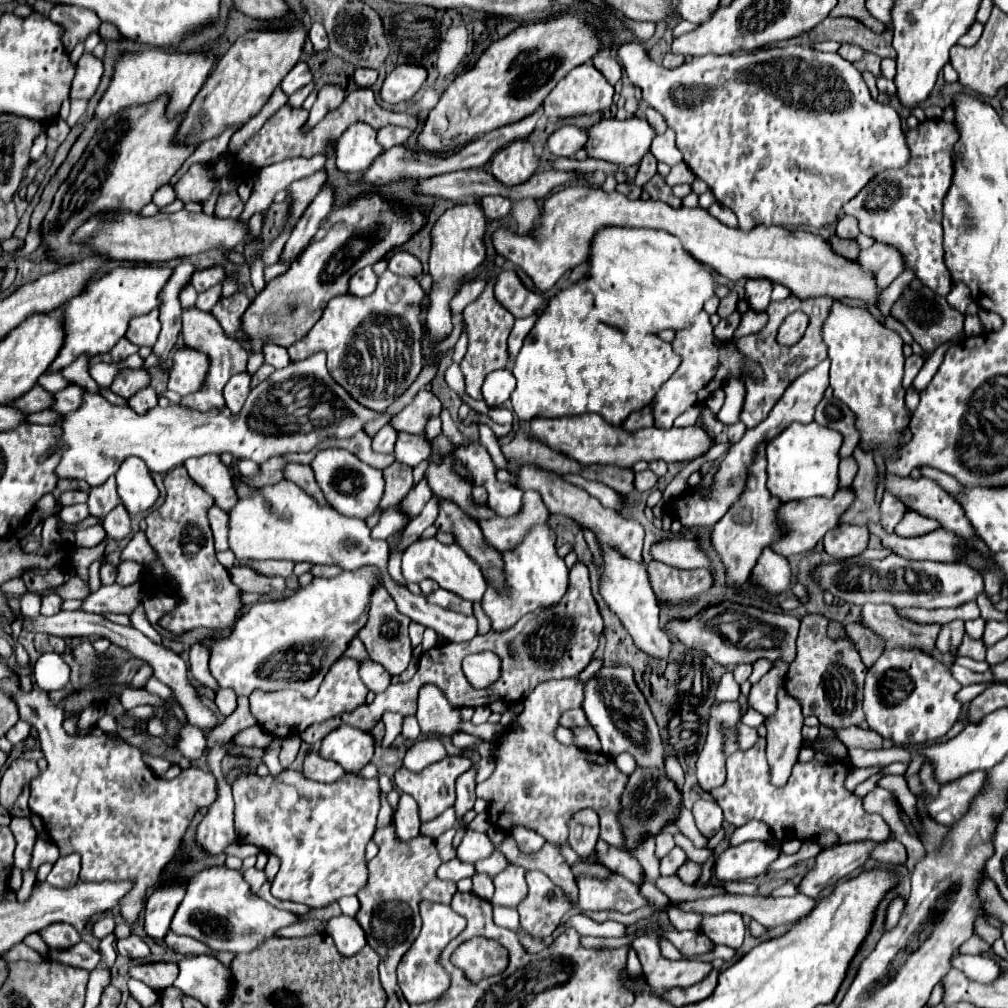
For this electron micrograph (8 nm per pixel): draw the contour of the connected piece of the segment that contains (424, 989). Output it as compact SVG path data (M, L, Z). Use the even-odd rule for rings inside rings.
M426 900L426 902L420 904L420 914L422 914L422 920L424 920L422 932L398 964L398 986L400 986L406 1002L410 1002L410 1004L432 1002L432 1000L438 1000L446 992L446 988L450 986L450 976L440 966L438 958L440 958L442 950L446 948L446 944L466 928L466 918L458 916L446 904Z

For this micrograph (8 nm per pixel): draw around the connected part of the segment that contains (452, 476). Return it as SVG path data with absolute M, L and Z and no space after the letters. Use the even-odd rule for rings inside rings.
M442 460L440 464L428 466L426 480L436 496L444 496L448 500L454 500L474 520L494 514L488 506L476 506L472 502L472 484L466 482L462 476L458 476L450 468L450 464L446 464L446 460Z

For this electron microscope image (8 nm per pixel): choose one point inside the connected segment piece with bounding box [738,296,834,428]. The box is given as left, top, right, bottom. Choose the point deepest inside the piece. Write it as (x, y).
(781, 364)

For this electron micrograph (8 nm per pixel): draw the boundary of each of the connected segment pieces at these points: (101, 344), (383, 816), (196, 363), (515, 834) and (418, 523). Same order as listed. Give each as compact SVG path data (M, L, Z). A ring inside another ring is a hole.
M120 266L104 276L98 276L86 284L86 292L80 292L64 308L66 314L66 342L58 358L52 362L50 372L60 372L72 364L82 352L90 356L110 352L114 344L126 334L128 322L160 306L160 292L172 276L172 268L158 266Z
M380 792L380 794L382 794L382 804L380 804L380 814L378 814L378 828L386 826L392 818L392 806L386 800L386 792Z
M180 348L172 356L172 368L168 378L168 390L188 396L202 388L202 382L208 372L208 358L202 352L192 348Z
M512 828L510 836L516 840L518 848L522 852L538 852L544 846L542 836L538 836L538 832L530 832L530 828Z
M438 498L430 500L430 502L424 506L424 510L406 526L406 530L402 532L402 536L400 536L398 542L396 542L396 548L398 548L398 550L406 550L414 540L418 540L418 538L422 536L422 532L424 532L428 526L434 524L436 516L438 516Z

